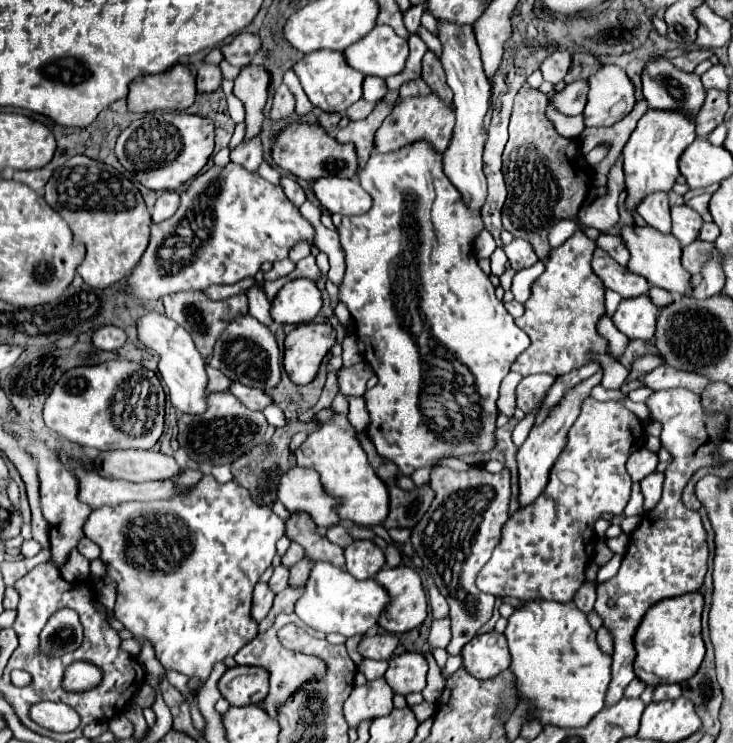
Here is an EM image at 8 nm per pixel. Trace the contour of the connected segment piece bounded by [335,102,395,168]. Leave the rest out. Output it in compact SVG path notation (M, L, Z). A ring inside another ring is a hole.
M379 102L375 106L375 110L363 118L363 120L357 120L357 122L349 122L345 128L341 128L335 138L339 142L353 142L355 148L357 148L357 156L359 156L359 166L363 168L367 158L371 156L373 152L373 136L375 136L375 130L381 126L381 122L385 120L385 116L389 114L389 110L393 108L395 104L385 104L385 102Z

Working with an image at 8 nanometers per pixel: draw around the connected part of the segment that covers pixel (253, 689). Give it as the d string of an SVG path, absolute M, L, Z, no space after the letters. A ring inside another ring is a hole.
M261 666L227 668L219 680L219 690L231 706L261 704L269 694L269 672Z

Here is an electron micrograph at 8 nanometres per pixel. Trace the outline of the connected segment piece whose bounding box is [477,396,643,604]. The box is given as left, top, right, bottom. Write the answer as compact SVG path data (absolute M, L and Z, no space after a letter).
M585 398L581 404L581 414L573 422L569 430L569 442L555 462L549 484L543 494L525 508L519 508L503 526L501 544L495 548L491 560L477 576L477 588L481 592L493 596L515 596L523 602L531 600L555 600L555 602L571 602L575 592L581 588L585 580L585 566L593 558L595 542L587 542L595 536L593 524L601 514L623 514L623 508L629 502L631 478L625 470L625 462L629 454L641 446L637 442L637 434L633 430L643 430L641 422L633 412L629 412L623 404L617 402L597 402L595 398Z

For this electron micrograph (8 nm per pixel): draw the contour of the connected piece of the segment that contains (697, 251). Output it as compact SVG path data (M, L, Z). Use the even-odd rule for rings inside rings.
M695 240L689 246L685 246L683 256L681 256L681 264L685 266L685 270L689 270L689 274L699 274L701 266L711 256L711 248L713 246L703 240Z

